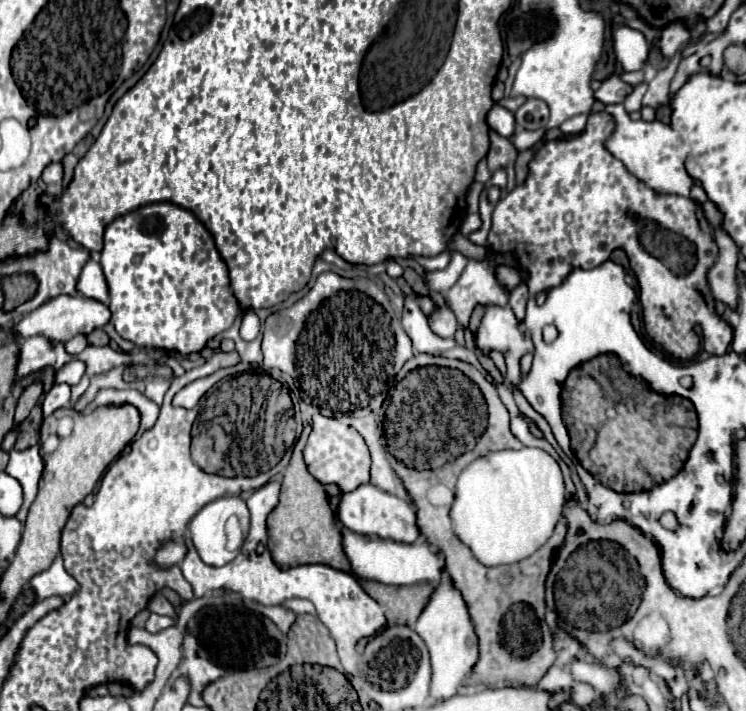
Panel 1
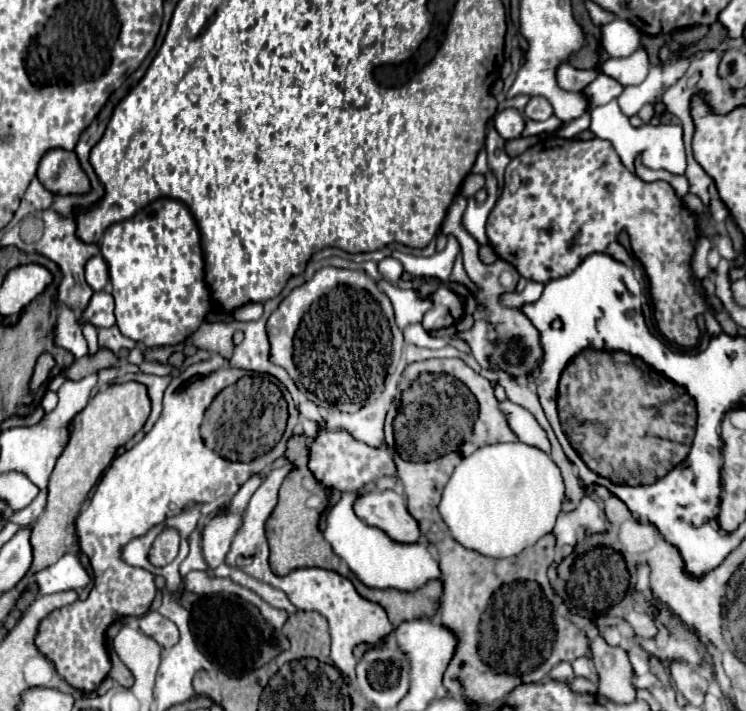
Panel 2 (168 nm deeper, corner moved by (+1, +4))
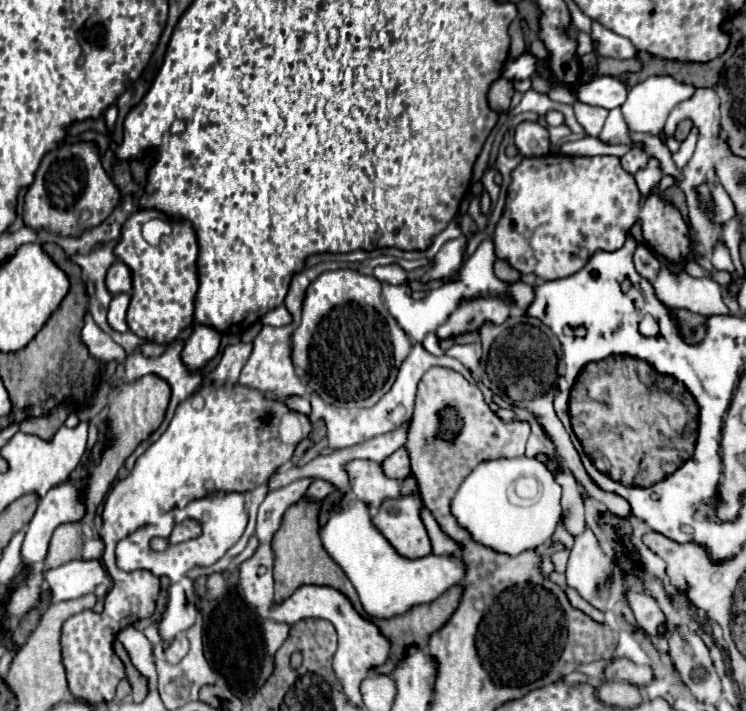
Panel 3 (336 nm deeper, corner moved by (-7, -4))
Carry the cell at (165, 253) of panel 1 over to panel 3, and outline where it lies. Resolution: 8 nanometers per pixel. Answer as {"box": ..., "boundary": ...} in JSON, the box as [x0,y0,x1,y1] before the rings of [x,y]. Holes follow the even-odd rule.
{"box":[114,210,200,344],"boundary":[[[138,210],[122,226],[122,236],[120,236],[118,244],[114,246],[114,254],[132,272],[132,296],[130,296],[130,306],[128,306],[128,314],[126,314],[128,328],[142,340],[156,342],[156,344],[172,344],[176,340],[186,340],[194,332],[194,302],[196,302],[196,292],[198,292],[198,284],[200,284],[198,270],[196,270],[198,240],[196,240],[196,234],[194,234],[194,228],[190,226],[190,222],[174,220],[160,210]],[[152,218],[160,218],[160,220],[166,220],[172,224],[172,234],[166,236],[160,246],[150,246],[142,238],[142,226]]]}

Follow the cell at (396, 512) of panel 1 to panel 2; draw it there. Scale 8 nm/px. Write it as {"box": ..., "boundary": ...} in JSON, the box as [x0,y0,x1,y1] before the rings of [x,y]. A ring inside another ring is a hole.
{"box":[354,490,420,544],"boundary":[[[394,490],[370,492],[356,500],[354,512],[366,524],[384,530],[394,542],[414,544],[420,540],[420,528],[410,516],[404,498]]]}

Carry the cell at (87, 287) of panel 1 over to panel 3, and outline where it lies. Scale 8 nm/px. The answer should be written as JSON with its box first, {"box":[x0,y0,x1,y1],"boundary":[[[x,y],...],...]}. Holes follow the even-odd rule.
{"box":[106,260,132,294],"boundary":[[[116,260],[116,264],[110,266],[106,274],[106,288],[110,294],[130,294],[132,280],[130,280],[128,266],[122,260]]]}

